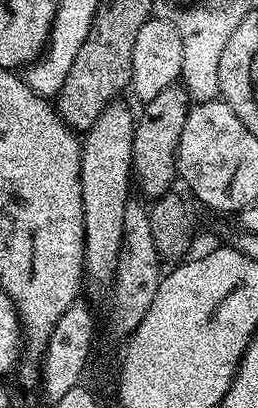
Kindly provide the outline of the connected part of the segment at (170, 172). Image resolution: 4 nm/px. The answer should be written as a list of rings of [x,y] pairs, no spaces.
[[[178,83],[159,91],[155,99],[144,102],[145,109],[136,118],[133,130],[133,181],[141,188],[140,196],[145,199],[156,199],[174,188],[173,181],[177,176],[177,152],[179,139],[183,135],[183,123],[191,108],[189,92]]]

